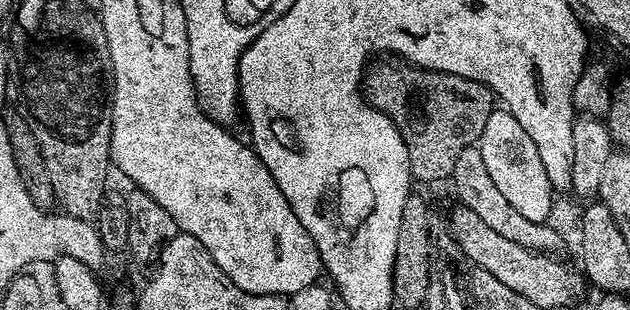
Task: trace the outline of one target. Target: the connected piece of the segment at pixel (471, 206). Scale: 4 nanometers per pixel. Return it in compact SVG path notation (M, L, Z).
M476 145L466 147L466 151L458 155L458 160L454 162L450 185L456 188L456 197L460 200L457 202L463 208L474 211L474 215L478 215L491 230L501 234L503 238L542 254L552 255L557 252L555 249L560 245L559 231L552 226L552 223L525 219L520 212L514 211L514 207L510 207L510 202L500 194L498 186L491 181L486 171L486 163L482 160L482 151Z

